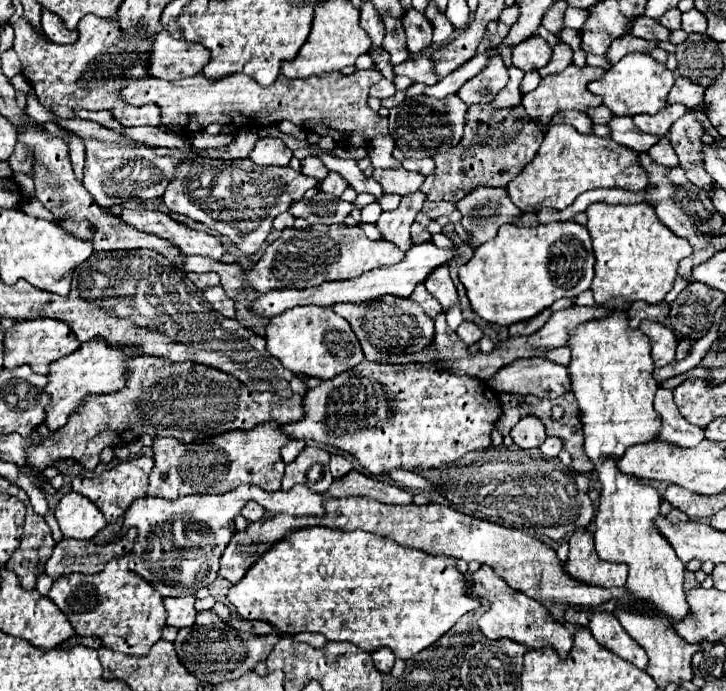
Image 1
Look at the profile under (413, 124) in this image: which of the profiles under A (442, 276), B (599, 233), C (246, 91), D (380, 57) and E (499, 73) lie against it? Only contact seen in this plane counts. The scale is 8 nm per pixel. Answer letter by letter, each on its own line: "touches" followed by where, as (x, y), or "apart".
A: apart
B: apart
C: touches (388, 127)
D: apart
E: touches (461, 99)

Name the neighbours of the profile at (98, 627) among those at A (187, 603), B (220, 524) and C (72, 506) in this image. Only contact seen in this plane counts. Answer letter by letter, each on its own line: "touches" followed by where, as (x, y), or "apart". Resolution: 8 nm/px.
A: touches (165, 610)
B: touches (144, 577)
C: apart

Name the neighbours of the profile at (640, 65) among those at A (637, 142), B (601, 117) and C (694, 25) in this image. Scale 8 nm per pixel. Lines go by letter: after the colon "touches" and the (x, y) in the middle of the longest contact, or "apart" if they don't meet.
A: touches (622, 116)
B: touches (608, 108)
C: apart

